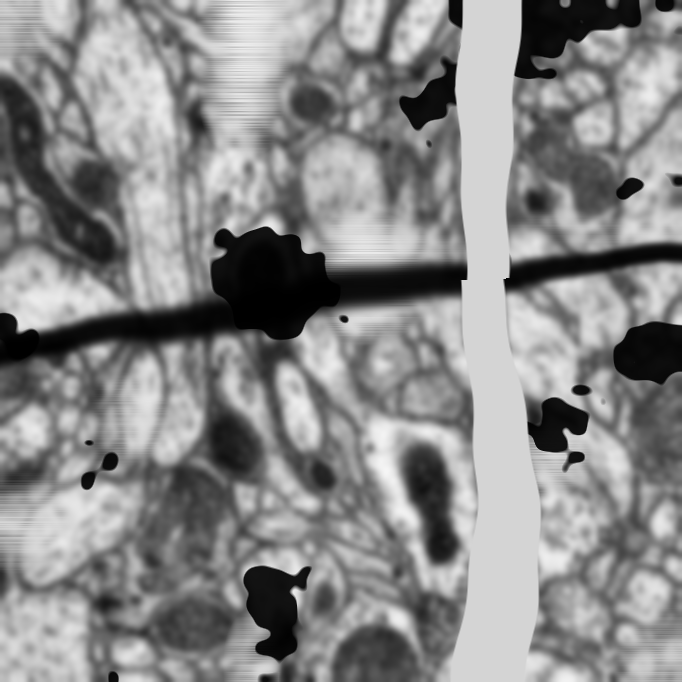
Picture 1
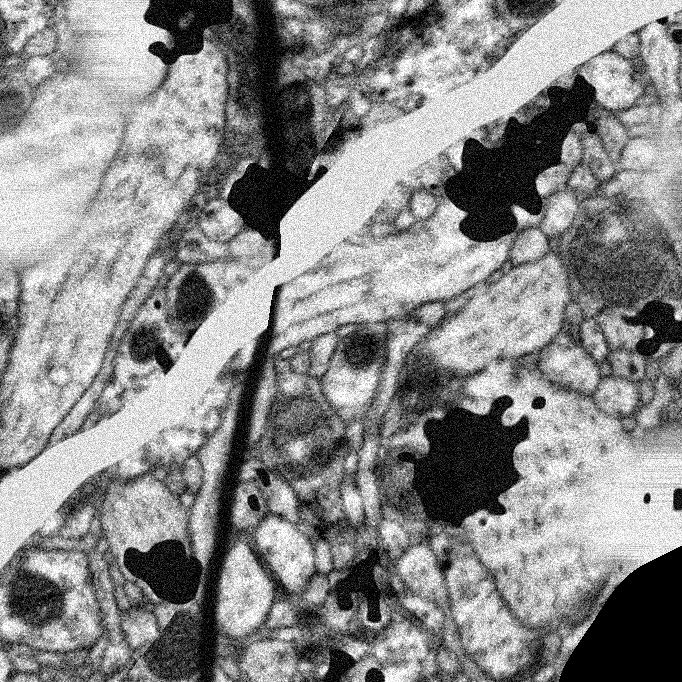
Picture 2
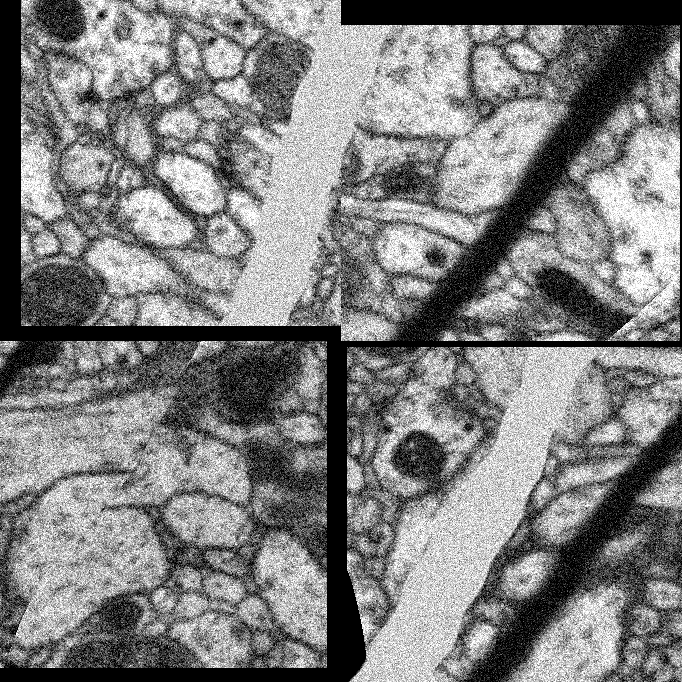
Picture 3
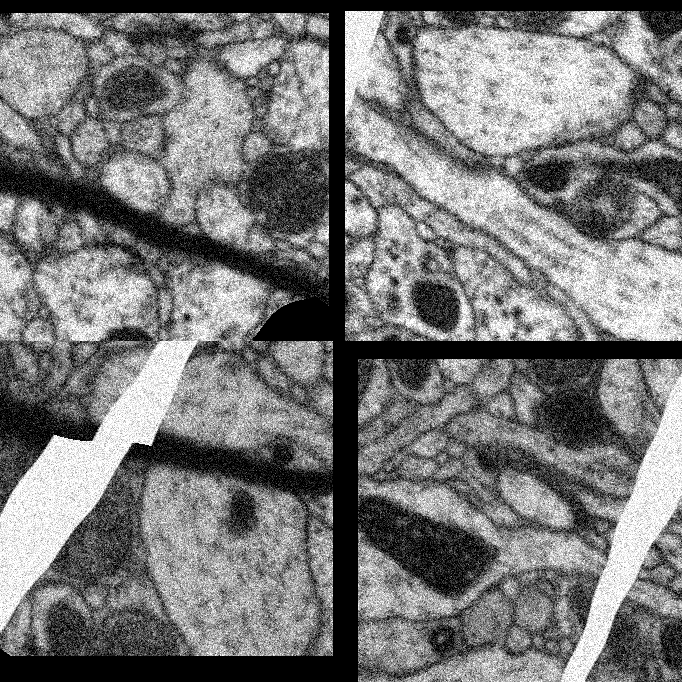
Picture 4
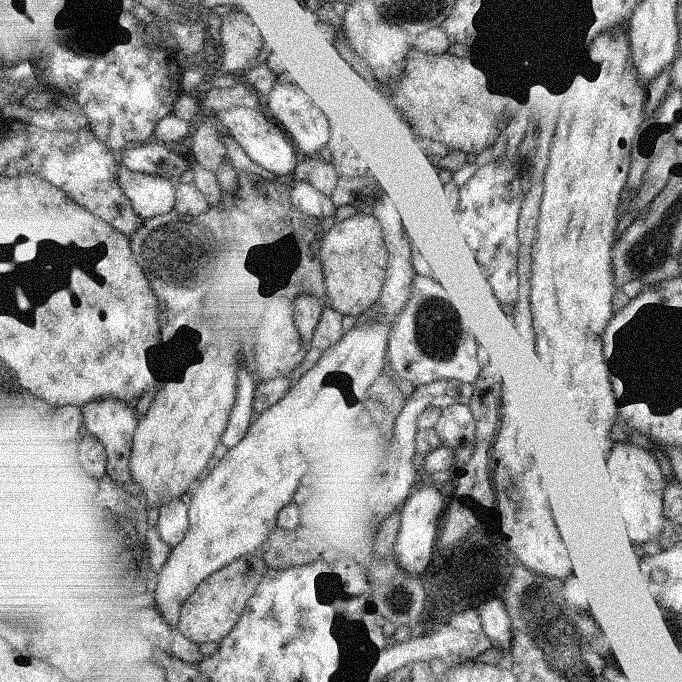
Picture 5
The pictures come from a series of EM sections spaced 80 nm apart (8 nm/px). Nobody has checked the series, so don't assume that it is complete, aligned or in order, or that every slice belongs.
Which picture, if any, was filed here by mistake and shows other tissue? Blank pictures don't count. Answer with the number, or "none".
none

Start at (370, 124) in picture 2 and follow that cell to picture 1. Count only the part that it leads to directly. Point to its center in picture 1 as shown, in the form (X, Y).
(436, 397)

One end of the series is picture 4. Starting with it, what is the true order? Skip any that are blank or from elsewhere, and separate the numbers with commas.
4, 1, 5, 3, 2

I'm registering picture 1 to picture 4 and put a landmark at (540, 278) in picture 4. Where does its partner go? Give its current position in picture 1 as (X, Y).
(180, 185)

